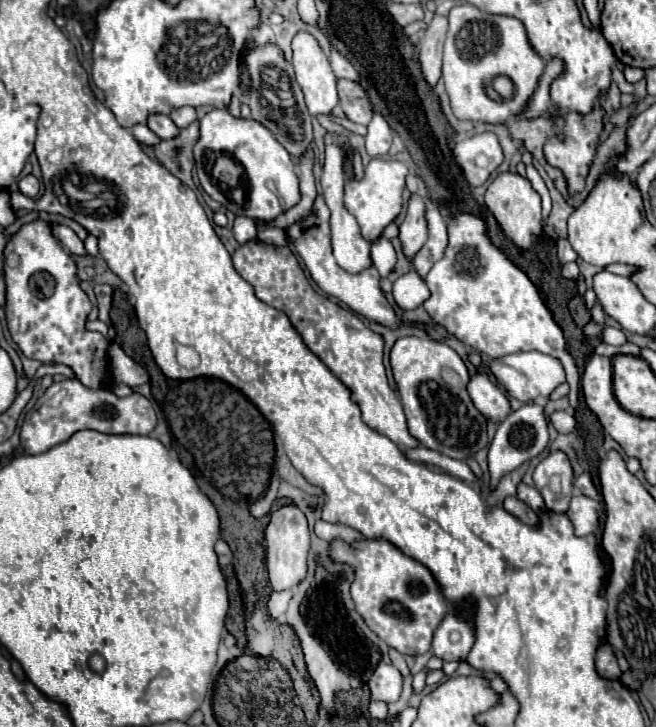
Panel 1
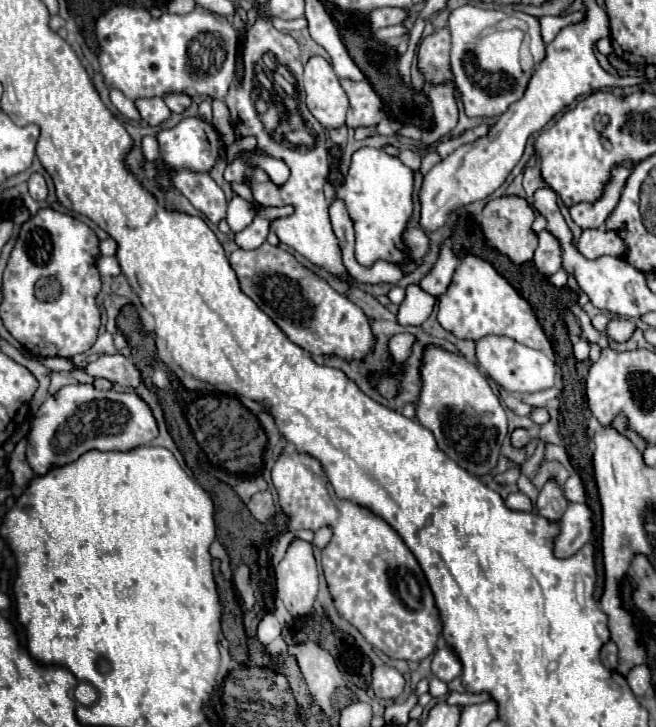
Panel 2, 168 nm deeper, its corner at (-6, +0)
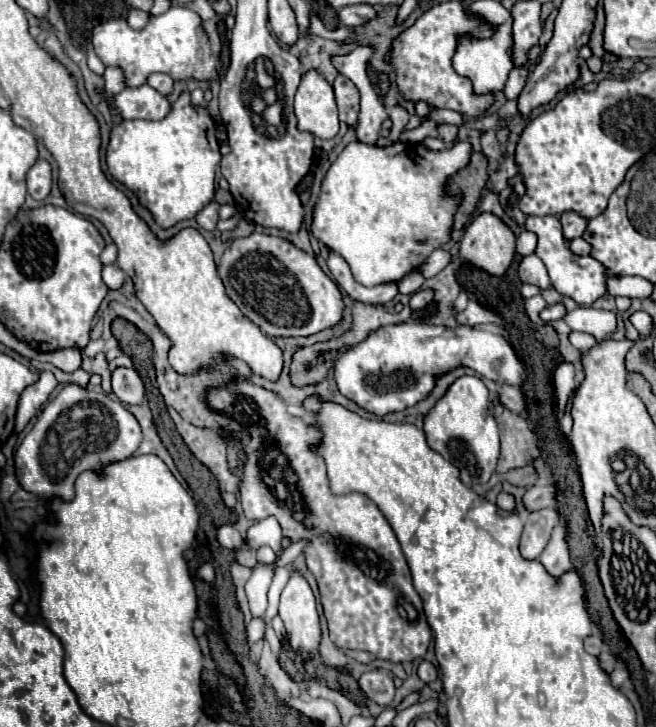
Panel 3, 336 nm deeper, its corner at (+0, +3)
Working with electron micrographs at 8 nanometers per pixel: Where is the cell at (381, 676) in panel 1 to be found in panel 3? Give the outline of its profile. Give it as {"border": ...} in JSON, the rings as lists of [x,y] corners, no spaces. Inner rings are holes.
{"border":[[[366,671],[360,679],[360,689],[366,693],[368,699],[376,701],[378,705],[388,707],[394,699],[394,681],[390,675],[386,675],[384,671]]]}

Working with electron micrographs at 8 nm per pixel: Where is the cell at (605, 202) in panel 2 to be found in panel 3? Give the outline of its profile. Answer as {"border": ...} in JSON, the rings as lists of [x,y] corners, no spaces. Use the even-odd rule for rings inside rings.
{"border":[[[564,211],[560,221],[562,221],[562,227],[564,227],[566,239],[580,237],[586,231],[586,225],[588,225],[588,219],[578,215],[578,213],[574,213],[574,211]]]}

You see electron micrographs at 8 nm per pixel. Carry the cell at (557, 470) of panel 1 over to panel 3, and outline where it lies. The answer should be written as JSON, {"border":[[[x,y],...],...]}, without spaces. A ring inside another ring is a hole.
{"border":[[[540,509],[526,515],[526,525],[520,541],[520,551],[526,559],[538,559],[558,521],[560,521],[558,509]]]}

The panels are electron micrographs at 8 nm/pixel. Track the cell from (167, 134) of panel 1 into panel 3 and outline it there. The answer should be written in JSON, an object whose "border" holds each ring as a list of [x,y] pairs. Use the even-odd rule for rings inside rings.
{"border":[[[150,85],[126,87],[116,95],[114,103],[124,119],[164,119],[170,111],[168,99]]]}

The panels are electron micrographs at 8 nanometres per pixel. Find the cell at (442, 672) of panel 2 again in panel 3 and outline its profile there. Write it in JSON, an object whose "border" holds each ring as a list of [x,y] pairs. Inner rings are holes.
{"border":[[[422,661],[422,663],[418,665],[418,677],[420,677],[424,683],[432,683],[432,681],[436,681],[436,679],[440,677],[440,669],[438,669],[434,663],[430,663],[430,661]]]}

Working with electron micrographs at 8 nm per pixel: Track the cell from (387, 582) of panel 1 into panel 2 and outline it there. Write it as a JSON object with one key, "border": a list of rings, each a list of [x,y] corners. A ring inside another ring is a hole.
{"border":[[[284,452],[272,466],[272,486],[288,518],[288,530],[332,528],[332,540],[322,552],[322,568],[338,614],[388,658],[420,662],[430,656],[440,638],[438,610],[420,564],[396,530],[372,510],[340,500],[322,464],[306,452]]]}

